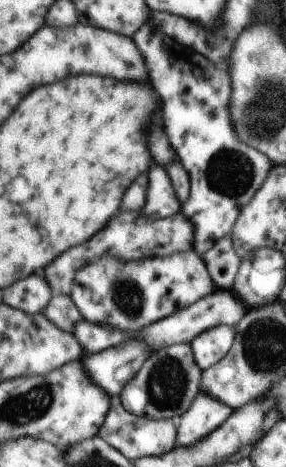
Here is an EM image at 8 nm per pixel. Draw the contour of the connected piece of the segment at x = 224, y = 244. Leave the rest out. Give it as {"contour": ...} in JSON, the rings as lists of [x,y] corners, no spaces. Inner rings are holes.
{"contour":[[[232,235],[222,237],[213,249],[206,251],[202,260],[217,289],[231,290],[241,261],[233,247]]]}

